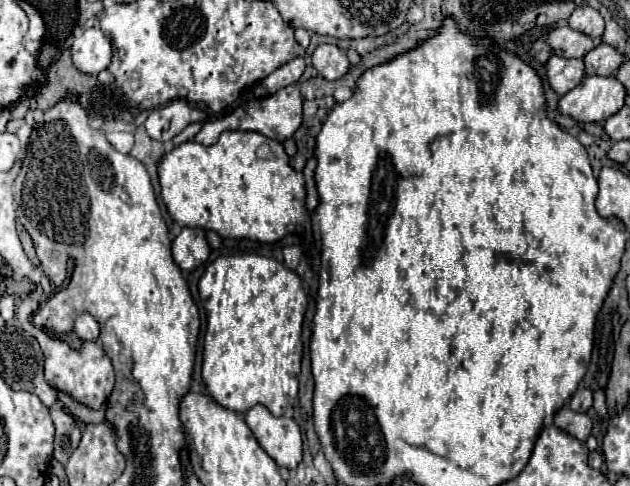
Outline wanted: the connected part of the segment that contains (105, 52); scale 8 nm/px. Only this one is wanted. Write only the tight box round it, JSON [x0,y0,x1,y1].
[71,26,111,76]

